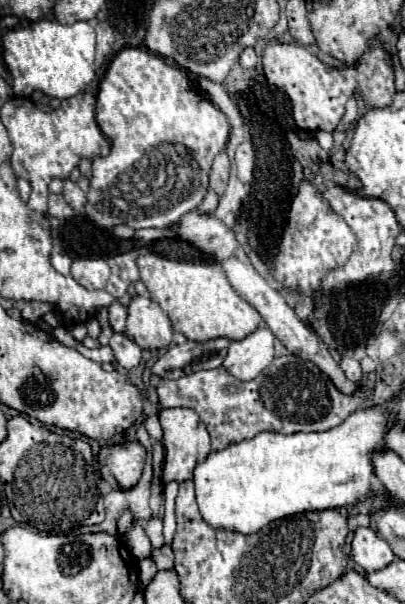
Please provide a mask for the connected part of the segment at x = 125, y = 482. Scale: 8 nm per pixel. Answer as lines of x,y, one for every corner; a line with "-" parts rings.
123,442
103,448
97,460
121,488
133,488
143,474
145,456
147,452
139,442

